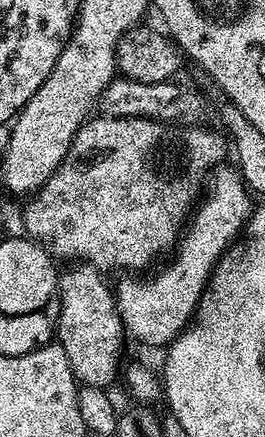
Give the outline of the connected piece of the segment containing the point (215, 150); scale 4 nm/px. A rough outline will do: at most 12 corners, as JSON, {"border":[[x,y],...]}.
{"border":[[86,121],[25,206],[28,237],[100,272],[178,245],[227,142]]}

